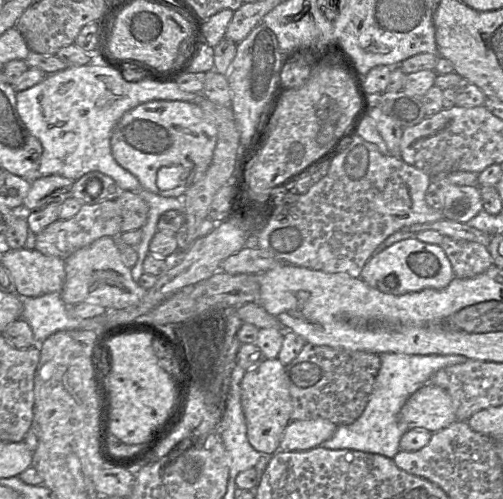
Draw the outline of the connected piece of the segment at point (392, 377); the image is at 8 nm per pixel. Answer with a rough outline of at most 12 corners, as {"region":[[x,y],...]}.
{"region":[[462,355],[379,357],[364,412],[323,448],[393,459],[408,430],[400,412]]}

